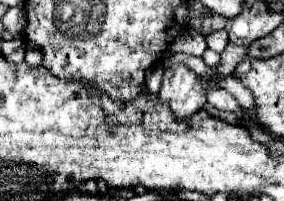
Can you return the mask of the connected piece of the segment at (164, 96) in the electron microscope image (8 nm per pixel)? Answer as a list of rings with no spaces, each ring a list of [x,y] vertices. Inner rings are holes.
[[[175,65],[163,73],[163,85],[157,99],[173,111],[177,121],[195,115],[207,103],[205,93],[197,83],[197,75],[183,65]]]

